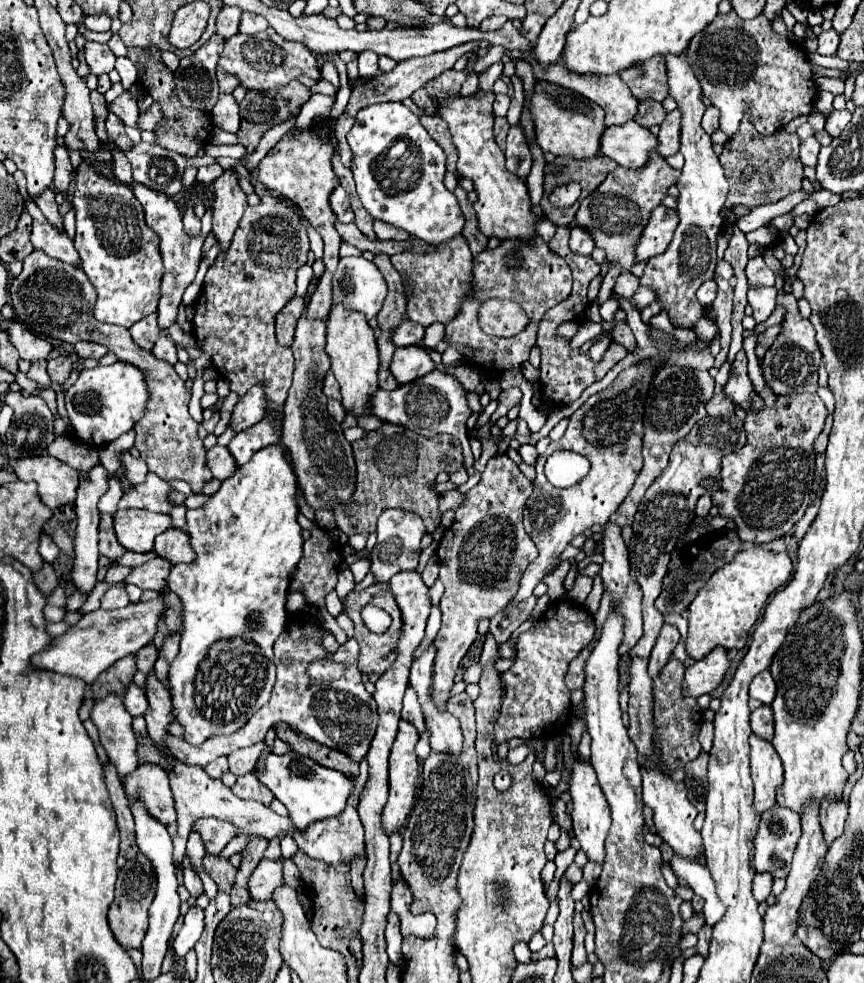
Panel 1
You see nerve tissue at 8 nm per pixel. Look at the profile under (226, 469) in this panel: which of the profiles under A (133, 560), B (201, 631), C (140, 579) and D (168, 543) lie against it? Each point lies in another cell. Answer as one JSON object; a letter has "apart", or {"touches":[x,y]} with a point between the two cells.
{"A":"apart","B":{"touches":[229,476]},"C":"apart","D":"apart"}

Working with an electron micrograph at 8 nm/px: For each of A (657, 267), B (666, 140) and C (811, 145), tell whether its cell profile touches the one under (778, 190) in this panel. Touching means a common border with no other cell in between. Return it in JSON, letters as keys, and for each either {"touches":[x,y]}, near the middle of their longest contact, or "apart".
{"A":{"touches":[725,177]},"B":"apart","C":{"touches":[799,154]}}

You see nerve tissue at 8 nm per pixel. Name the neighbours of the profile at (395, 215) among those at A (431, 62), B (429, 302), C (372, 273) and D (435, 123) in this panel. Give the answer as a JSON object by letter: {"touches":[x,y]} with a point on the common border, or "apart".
{"A":{"touches":[376,103]},"B":{"touches":[447,240]},"C":"apart","D":{"touches":[435,141]}}

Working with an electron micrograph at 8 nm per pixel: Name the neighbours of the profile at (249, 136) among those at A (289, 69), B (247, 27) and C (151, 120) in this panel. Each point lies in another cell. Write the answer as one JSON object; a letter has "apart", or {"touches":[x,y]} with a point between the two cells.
{"A":{"touches":[272,88]},"B":"apart","C":"apart"}

